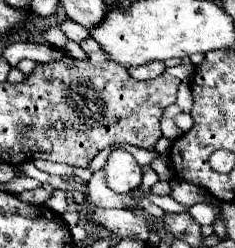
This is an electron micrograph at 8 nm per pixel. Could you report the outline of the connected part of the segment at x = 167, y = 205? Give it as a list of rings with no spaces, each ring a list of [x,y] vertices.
[[[150,194],[148,200],[163,209],[164,212],[184,212],[186,210],[186,206],[182,206],[182,204],[176,202],[171,196]]]

